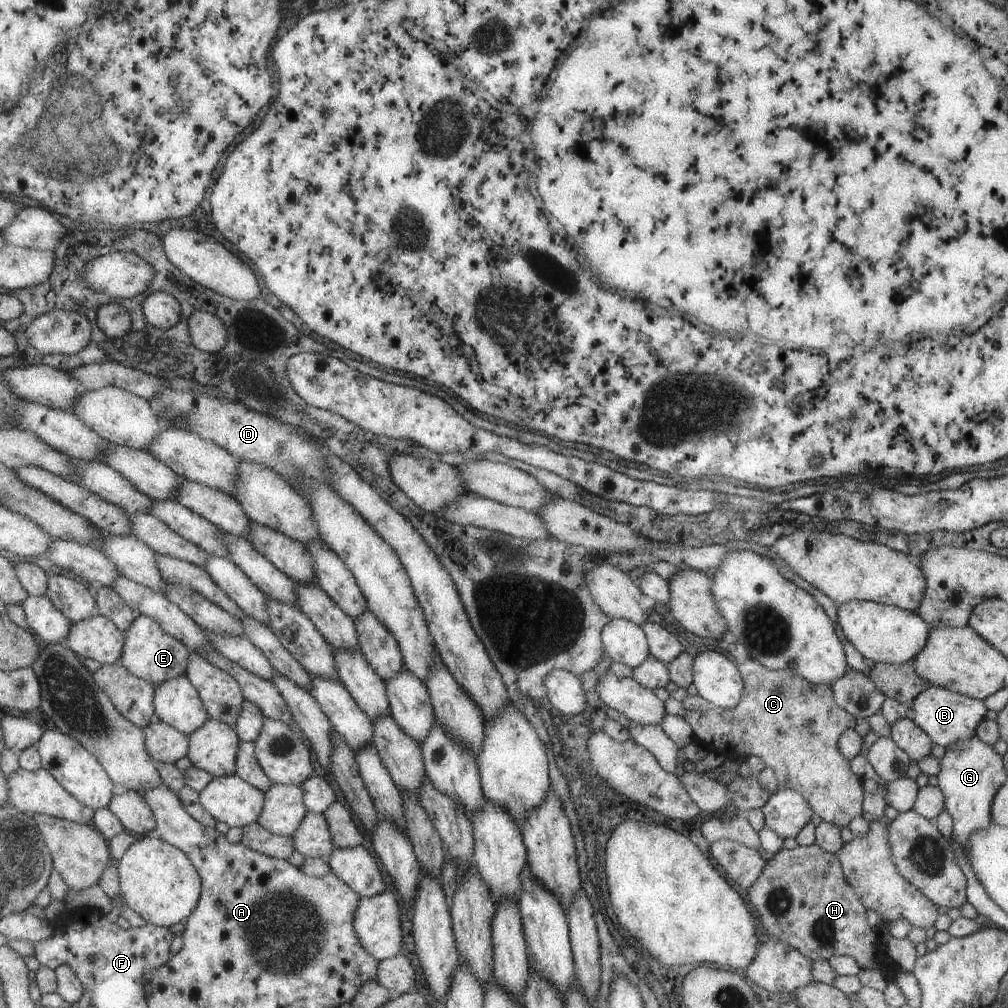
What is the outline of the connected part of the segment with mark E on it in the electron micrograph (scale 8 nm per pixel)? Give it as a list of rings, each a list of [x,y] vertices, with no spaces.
[[[139,615],[131,624],[127,632],[127,642],[123,648],[123,658],[120,661],[134,675],[147,679],[156,687],[167,680],[173,680],[187,674],[191,652],[184,642],[175,635],[169,634],[156,618],[147,615]]]

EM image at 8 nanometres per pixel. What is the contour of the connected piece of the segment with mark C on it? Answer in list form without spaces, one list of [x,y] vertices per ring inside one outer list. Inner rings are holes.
[[[754,659],[743,662],[737,670],[744,688],[735,707],[719,709],[698,695],[687,695],[681,701],[685,710],[682,718],[691,728],[695,741],[707,751],[722,753],[727,758],[759,758],[773,772],[778,787],[798,793],[821,821],[835,824],[839,829],[847,827],[853,818],[862,814],[865,793],[862,790],[863,779],[851,772],[849,762],[839,753],[836,745],[841,734],[852,729],[856,720],[835,703],[829,685],[811,685],[793,670],[773,671],[764,668]]]

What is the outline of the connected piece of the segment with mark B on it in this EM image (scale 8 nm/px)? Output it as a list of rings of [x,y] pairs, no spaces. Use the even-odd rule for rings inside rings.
[[[935,685],[929,686],[912,701],[913,722],[931,740],[931,743],[945,748],[951,742],[967,740],[975,736],[975,730],[985,719],[987,709],[981,699],[974,699]]]

